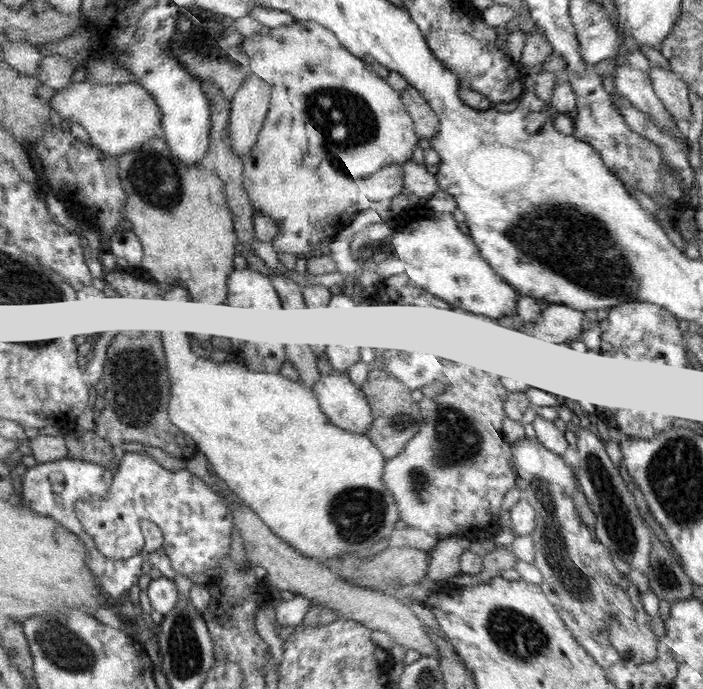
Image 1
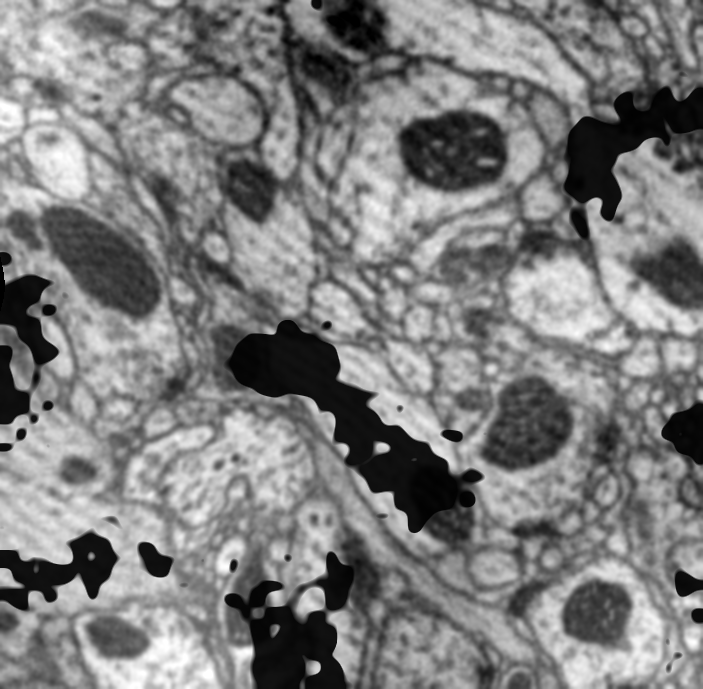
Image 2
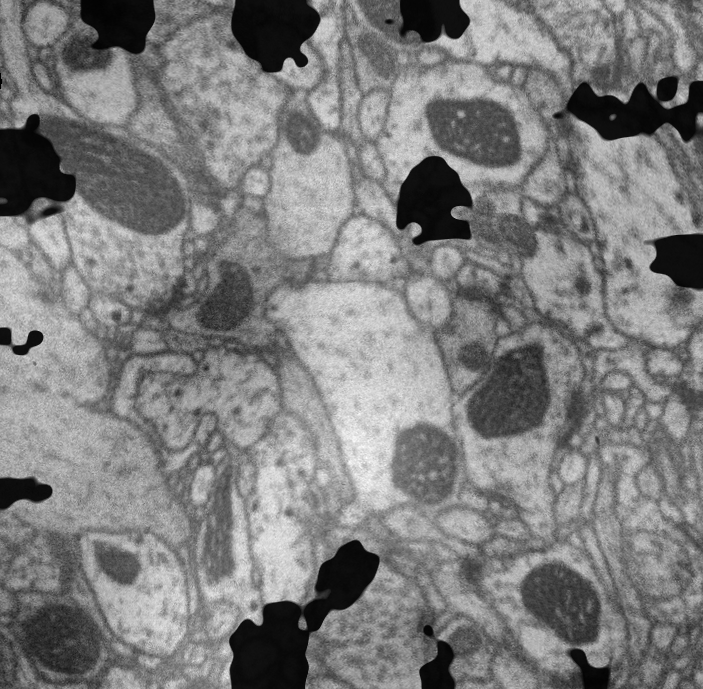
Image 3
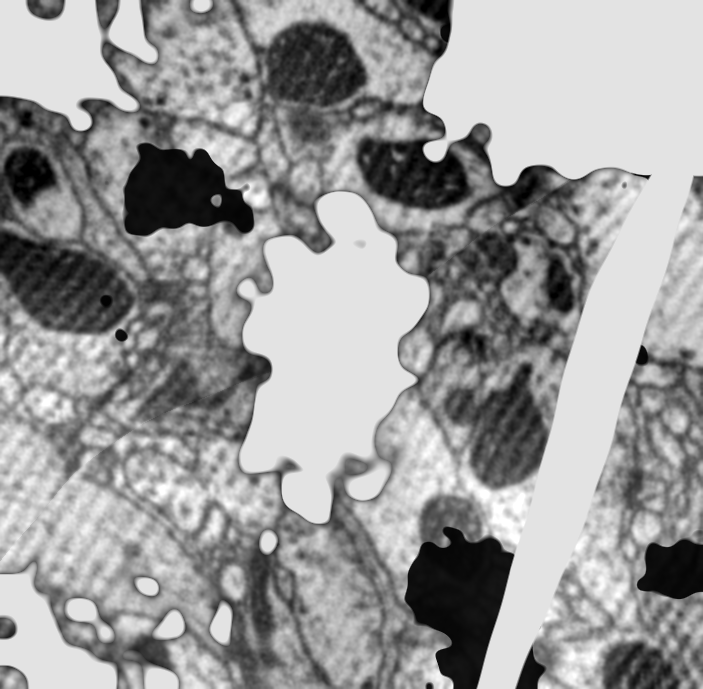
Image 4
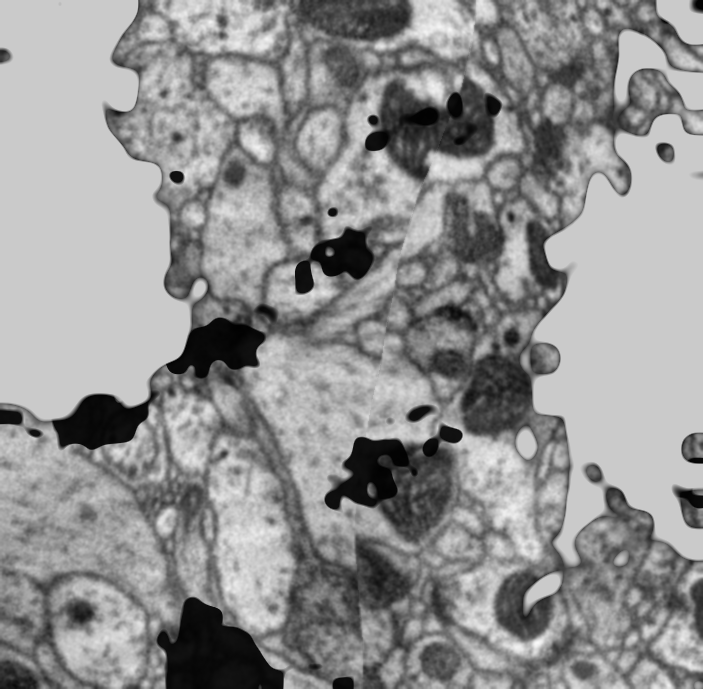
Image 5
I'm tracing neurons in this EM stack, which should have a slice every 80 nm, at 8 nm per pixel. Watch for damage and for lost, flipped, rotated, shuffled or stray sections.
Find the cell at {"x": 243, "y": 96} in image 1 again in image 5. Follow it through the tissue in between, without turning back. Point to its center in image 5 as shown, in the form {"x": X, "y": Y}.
{"x": 320, "y": 137}

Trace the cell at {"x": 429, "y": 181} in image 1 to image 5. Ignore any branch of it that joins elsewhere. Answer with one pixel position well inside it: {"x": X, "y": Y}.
{"x": 508, "y": 173}

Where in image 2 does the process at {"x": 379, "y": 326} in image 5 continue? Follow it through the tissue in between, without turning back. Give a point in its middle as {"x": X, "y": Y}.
{"x": 408, "y": 361}

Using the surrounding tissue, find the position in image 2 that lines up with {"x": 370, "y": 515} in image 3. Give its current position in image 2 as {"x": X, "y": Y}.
{"x": 417, "y": 575}

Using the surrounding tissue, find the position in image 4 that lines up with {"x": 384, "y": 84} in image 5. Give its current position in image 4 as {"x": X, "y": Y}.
{"x": 352, "y": 139}

